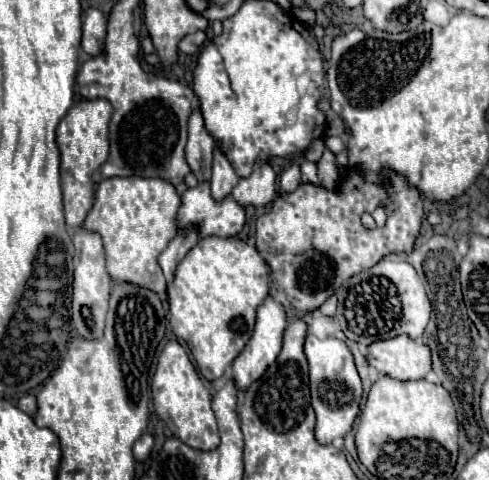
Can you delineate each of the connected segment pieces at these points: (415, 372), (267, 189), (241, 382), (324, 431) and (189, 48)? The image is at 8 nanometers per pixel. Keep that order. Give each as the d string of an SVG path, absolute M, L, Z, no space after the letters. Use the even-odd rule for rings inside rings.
M408 336L372 342L366 360L380 374L396 380L420 380L430 372L428 346L410 340Z
M258 162L250 178L238 180L232 198L240 206L266 206L276 198L276 174L266 162Z
M266 298L262 302L262 306L258 308L258 318L256 318L256 328L254 334L250 338L250 342L246 344L246 348L242 350L242 354L234 360L232 364L232 380L236 384L236 388L240 392L246 392L246 386L250 386L252 382L256 382L270 364L274 364L280 348L282 348L282 334L286 328L286 314L282 304L274 302L272 298Z
M308 334L304 352L310 364L310 396L312 408L316 412L316 440L320 444L330 444L334 438L342 438L352 430L352 422L358 416L362 398L360 376L348 346L338 338L320 340Z
M198 30L198 32L194 32L194 34L188 34L186 38L178 44L178 48L180 48L182 52L186 52L186 54L194 54L194 52L198 52L198 50L202 48L204 40L206 40L206 30Z

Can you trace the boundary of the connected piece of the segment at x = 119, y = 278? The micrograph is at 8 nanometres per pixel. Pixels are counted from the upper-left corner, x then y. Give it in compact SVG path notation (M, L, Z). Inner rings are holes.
M108 178L98 184L96 200L92 210L88 212L84 220L84 230L98 232L104 240L106 250L106 262L108 262L108 274L114 282L130 282L134 286L148 288L156 292L158 296L166 294L166 280L162 276L162 270L158 266L158 256L168 246L168 242L176 236L176 210L180 206L180 196L176 194L174 186L160 180L160 178Z

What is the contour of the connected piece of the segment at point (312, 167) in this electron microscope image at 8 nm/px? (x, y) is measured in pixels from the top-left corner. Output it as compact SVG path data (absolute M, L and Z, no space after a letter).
M304 162L300 166L302 170L302 182L310 182L310 184L318 184L318 176L316 176L316 164L314 162Z

